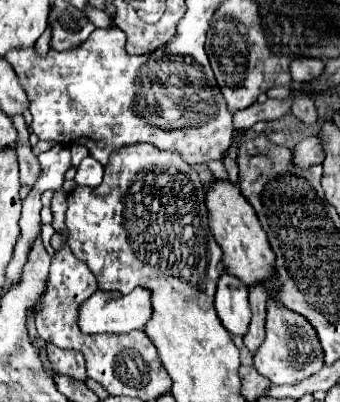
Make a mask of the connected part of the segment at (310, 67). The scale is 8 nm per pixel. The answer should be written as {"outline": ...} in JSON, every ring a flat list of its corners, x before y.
{"outline":[[298,57,298,59,294,59,290,63,290,75,300,85,320,77,322,71,324,71,324,63,320,59,316,59,316,57,310,57,310,59,308,57]]}

